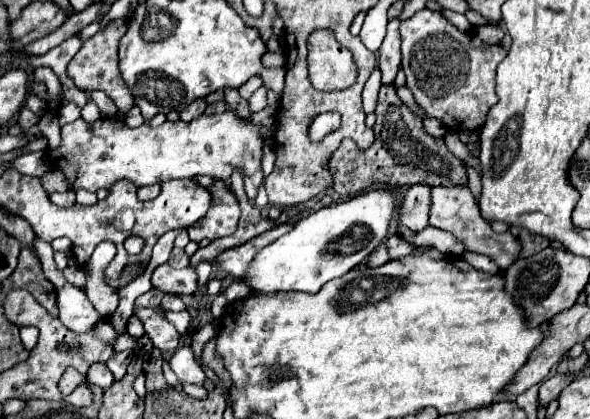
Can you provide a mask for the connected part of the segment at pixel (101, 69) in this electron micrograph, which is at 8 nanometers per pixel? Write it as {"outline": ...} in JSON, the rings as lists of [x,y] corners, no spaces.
{"outline":[[[113,19],[105,29],[101,29],[93,37],[89,37],[67,65],[67,75],[71,77],[75,87],[79,87],[81,91],[93,91],[93,89],[105,91],[107,97],[113,99],[113,103],[117,105],[117,109],[121,113],[127,113],[135,105],[133,95],[129,93],[127,85],[123,83],[123,77],[119,73],[119,59],[117,59],[119,39],[127,33],[127,27],[129,27],[129,19]]]}

